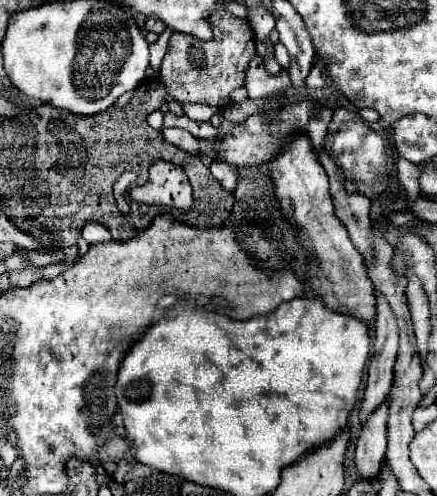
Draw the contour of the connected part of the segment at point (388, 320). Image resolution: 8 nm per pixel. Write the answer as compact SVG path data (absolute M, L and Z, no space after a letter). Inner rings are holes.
M374 290L376 296L376 318L374 318L374 342L372 342L372 358L368 366L368 380L364 398L360 404L360 420L380 406L394 378L394 362L398 354L398 324L396 316L390 310L384 294Z

